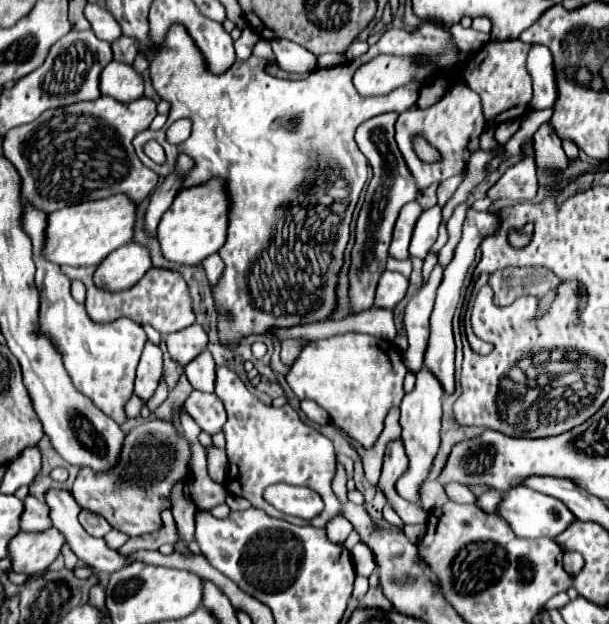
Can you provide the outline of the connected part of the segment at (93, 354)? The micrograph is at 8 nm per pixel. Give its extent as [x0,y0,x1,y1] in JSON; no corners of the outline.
[21,196,147,424]

